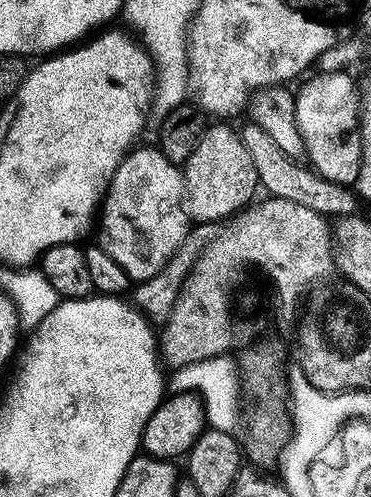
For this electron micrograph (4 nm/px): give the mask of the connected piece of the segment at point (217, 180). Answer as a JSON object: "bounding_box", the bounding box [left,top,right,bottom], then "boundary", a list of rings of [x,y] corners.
{"bounding_box":[183,123,259,222],"boundary":[[[210,123],[203,138],[199,138],[199,146],[195,146],[191,158],[183,165],[187,203],[192,215],[201,222],[222,222],[236,217],[259,192],[255,162],[251,162],[240,131],[225,124],[228,123]]]}

